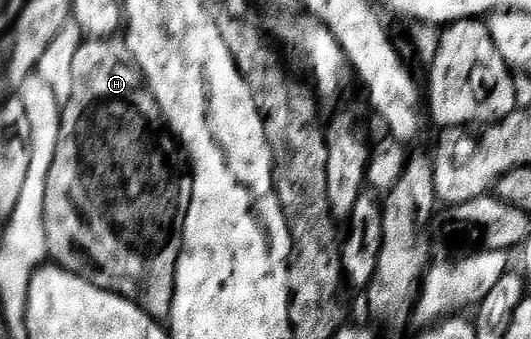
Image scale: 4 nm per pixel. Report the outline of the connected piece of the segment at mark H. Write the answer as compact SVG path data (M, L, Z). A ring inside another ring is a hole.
M88 38L78 49L77 57L73 63L79 63L79 75L87 75L87 103L91 103L91 111L87 111L87 131L83 131L83 139L71 139L71 131L67 131L67 139L59 139L56 157L53 159L53 169L49 173L48 185L45 190L45 223L51 223L51 239L59 239L59 243L67 243L67 235L75 239L75 251L83 254L89 262L95 266L94 278L102 286L112 290L116 295L123 295L131 300L152 319L167 321L171 318L171 306L175 297L175 274L177 273L177 261L183 251L183 230L185 229L185 217L189 213L189 205L193 197L194 174L189 166L189 159L181 150L168 122L159 108L159 102L148 87L143 78L143 70L137 65L137 61L131 56L131 50L126 42L117 41L118 38L106 39ZM63 215L75 215L67 227L63 227Z

